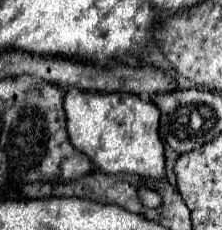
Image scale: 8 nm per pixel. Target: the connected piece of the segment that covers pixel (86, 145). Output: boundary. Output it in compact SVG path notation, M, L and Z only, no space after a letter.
M71 88L65 94L67 130L71 144L107 174L137 174L165 178L163 142L159 138L159 110L153 102L125 92L83 92Z

